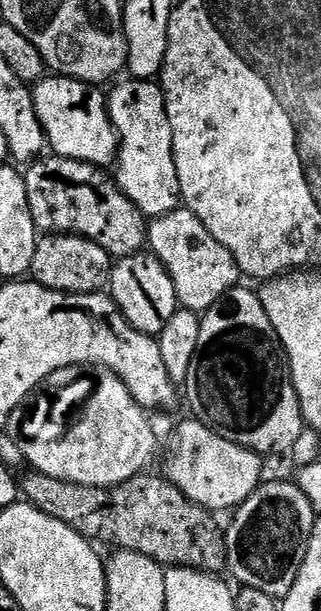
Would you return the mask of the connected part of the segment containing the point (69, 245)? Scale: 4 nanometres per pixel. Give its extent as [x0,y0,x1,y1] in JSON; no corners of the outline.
[30,234,113,294]

